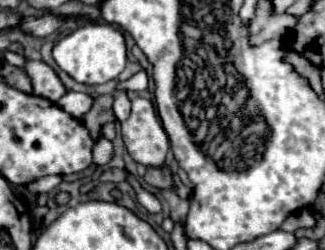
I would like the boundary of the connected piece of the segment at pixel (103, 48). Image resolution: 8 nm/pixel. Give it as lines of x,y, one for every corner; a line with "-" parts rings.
107,23
83,25
55,43
53,59
77,83
101,85
111,79
117,79
117,75
125,69
125,61
127,61
125,39
121,31
117,31
113,25
107,25

